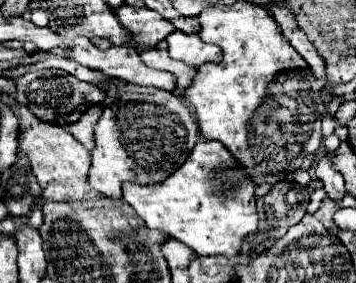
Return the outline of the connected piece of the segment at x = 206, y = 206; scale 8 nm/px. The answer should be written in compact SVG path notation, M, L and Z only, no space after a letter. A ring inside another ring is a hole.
M199 141L191 151L189 159L165 181L153 185L123 183L123 199L137 211L137 215L151 227L167 233L169 237L187 243L199 255L239 255L241 243L247 233L257 229L257 207L255 207L255 183L249 181L237 159L219 141Z

